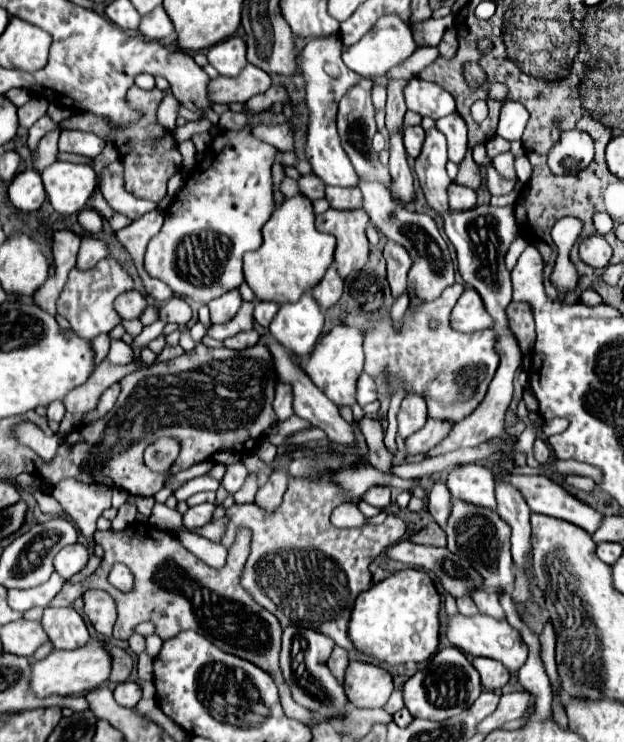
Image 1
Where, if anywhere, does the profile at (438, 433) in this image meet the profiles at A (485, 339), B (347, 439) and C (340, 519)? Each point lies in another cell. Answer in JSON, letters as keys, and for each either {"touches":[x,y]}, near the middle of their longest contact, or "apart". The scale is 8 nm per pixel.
{"A":{"touches":[442,418]},"B":"apart","C":"apart"}

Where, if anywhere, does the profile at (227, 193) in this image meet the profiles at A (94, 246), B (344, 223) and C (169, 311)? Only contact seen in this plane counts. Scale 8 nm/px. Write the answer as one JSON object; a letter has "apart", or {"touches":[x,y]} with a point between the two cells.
{"A":"apart","B":"apart","C":{"touches":[185,299]}}

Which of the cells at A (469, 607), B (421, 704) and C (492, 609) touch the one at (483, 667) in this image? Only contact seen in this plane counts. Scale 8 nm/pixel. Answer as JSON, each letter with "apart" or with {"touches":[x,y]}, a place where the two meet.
{"A":"apart","B":{"touches":[478,673]},"C":"apart"}

